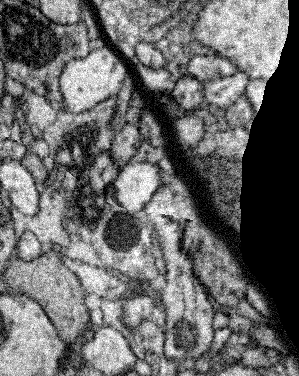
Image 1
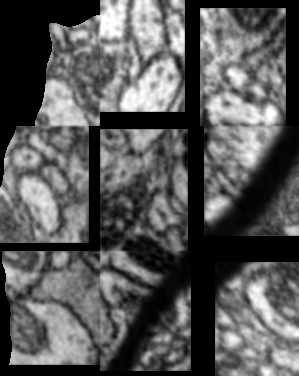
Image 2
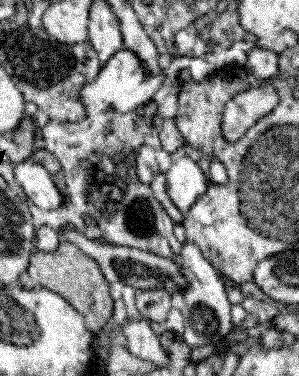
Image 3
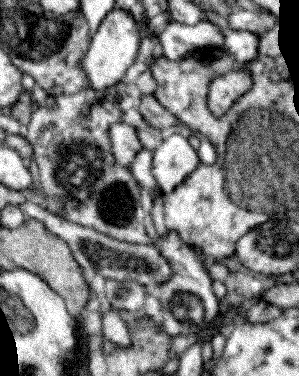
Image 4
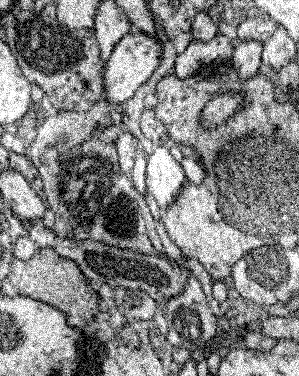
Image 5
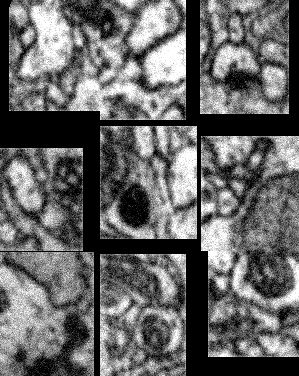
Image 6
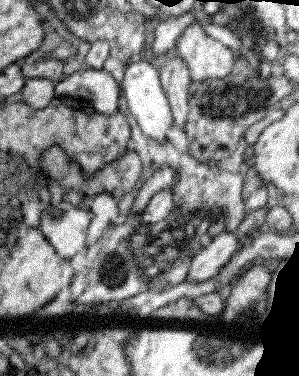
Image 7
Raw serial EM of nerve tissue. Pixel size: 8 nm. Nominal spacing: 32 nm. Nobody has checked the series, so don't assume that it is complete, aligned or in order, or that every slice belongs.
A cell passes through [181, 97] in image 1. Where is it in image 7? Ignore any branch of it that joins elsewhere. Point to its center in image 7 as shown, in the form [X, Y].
[37, 94]

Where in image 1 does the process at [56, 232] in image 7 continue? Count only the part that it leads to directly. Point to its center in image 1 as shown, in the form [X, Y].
[135, 185]

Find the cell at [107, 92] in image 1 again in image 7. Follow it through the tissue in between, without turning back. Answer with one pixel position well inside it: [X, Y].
[144, 97]

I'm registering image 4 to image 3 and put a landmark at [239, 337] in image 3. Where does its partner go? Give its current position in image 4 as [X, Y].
[224, 318]

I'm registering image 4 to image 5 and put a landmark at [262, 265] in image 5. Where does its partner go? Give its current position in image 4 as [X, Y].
[270, 237]

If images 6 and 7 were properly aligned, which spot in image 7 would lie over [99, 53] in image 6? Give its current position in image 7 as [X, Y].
[225, 147]

